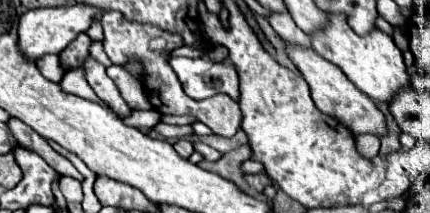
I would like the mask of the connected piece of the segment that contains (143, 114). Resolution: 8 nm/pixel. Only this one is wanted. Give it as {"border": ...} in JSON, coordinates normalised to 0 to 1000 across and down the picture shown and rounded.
{"border":[[[307,516],[307,531],[281,559],[293,587],[316,596],[321,606],[351,606],[372,563],[374,535],[363,516]]]}

